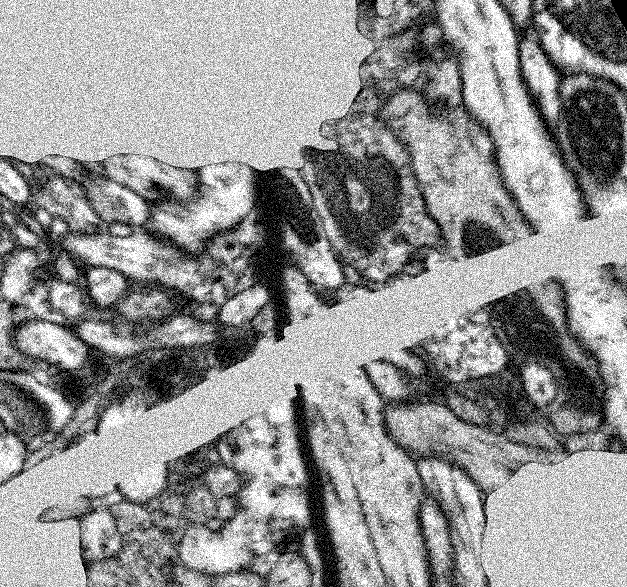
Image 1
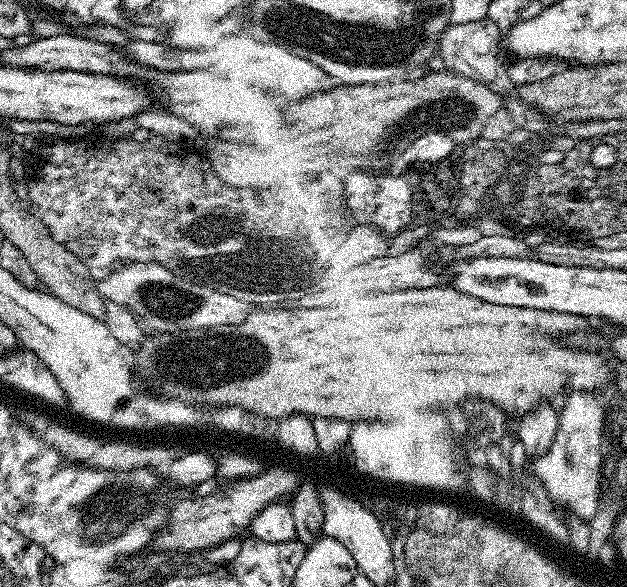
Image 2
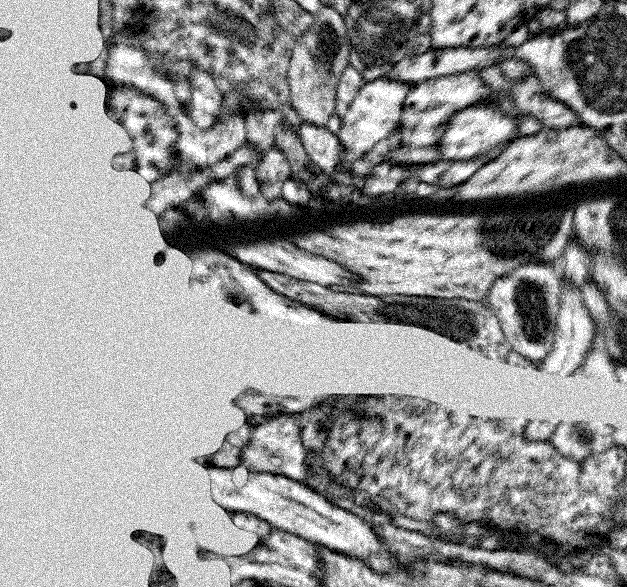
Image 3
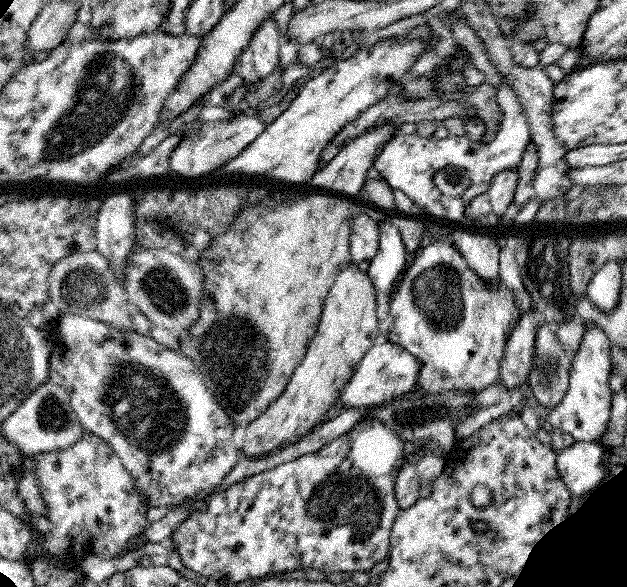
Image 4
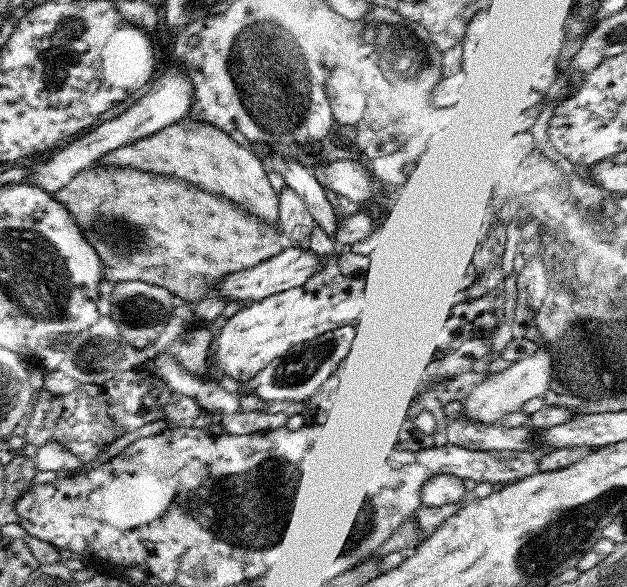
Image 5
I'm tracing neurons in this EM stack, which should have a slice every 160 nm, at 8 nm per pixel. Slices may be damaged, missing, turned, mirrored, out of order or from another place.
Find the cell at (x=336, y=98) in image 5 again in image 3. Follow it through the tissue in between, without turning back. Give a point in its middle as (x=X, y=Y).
(x=375, y=113)

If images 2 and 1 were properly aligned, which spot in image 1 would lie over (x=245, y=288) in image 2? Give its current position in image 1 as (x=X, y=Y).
(x=319, y=229)

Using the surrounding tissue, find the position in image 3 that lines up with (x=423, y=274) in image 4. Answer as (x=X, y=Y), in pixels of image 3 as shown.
(x=382, y=196)

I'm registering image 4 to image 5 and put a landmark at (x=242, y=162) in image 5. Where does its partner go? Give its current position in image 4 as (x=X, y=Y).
(x=363, y=292)

